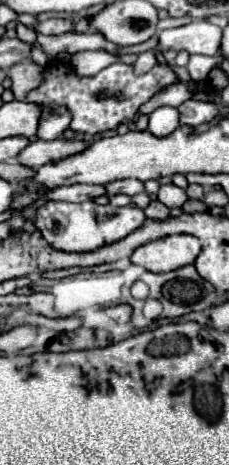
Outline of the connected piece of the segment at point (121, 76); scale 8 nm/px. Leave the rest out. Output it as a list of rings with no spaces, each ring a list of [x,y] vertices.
[[[54,60],[44,68],[44,80],[38,88],[34,88],[28,94],[28,102],[36,104],[66,104],[72,112],[72,124],[70,128],[82,134],[98,134],[106,130],[114,130],[120,122],[128,122],[134,118],[138,108],[150,100],[156,92],[164,90],[166,86],[178,82],[174,70],[168,64],[156,64],[150,72],[138,76],[134,74],[134,68],[124,62],[114,62],[100,70],[96,76],[82,78],[74,74],[72,66],[68,62]]]

